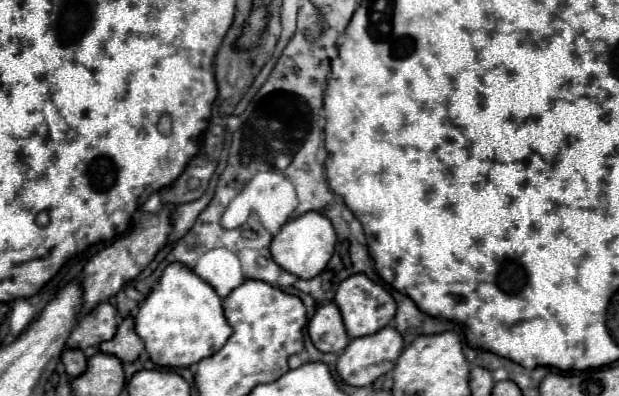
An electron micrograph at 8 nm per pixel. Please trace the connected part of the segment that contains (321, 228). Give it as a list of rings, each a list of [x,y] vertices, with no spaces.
[[[310,211],[310,213],[304,213],[302,217],[288,221],[284,225],[284,229],[280,229],[280,233],[272,239],[270,253],[272,253],[272,259],[284,271],[288,271],[300,279],[312,279],[312,277],[320,275],[324,271],[324,267],[328,265],[328,261],[334,253],[334,245],[336,245],[336,233],[334,233],[332,223],[324,215]]]

